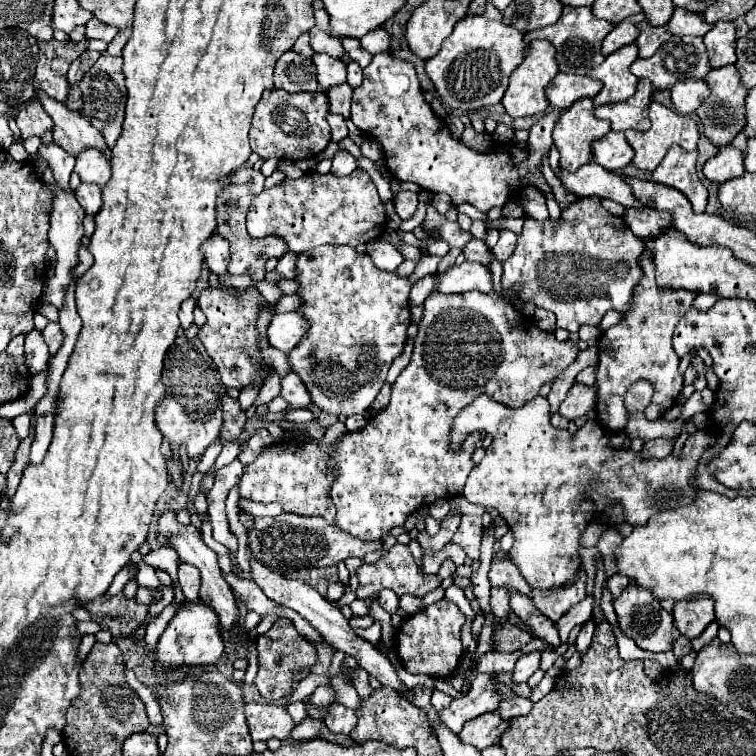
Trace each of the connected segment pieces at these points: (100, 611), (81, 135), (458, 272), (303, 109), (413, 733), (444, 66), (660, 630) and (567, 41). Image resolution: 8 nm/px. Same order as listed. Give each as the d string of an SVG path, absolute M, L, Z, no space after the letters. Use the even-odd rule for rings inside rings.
M121 593L115 597L101 597L93 603L85 603L93 621L103 629L107 627L113 637L129 637L145 619L145 609L133 599L125 599Z
M35 89L41 105L53 119L53 141L65 147L73 157L81 153L85 147L93 147L99 151L105 151L105 141L101 139L101 133L91 127L89 119L81 117L79 113L73 113L67 109L67 105L59 103L57 99L49 97L43 89Z
M461 263L449 267L443 275L439 275L437 291L441 293L467 293L467 291L493 291L493 279L489 267L481 263Z
M271 89L265 91L261 95L261 101L255 107L255 115L253 115L253 125L249 129L249 141L251 141L251 149L261 157L261 159L287 159L287 161L299 161L299 159L309 159L309 157L317 157L331 141L331 131L329 131L329 123L325 121L325 115L329 113L329 103L327 103L327 95L323 91L313 91L313 93L293 93L289 95L287 91L281 89Z
M391 687L375 689L369 697L361 699L357 709L357 727L349 735L353 741L361 739L381 739L391 747L417 747L419 755L441 755L437 749L437 739L429 735L429 724L424 711L407 700L399 699Z
M487 5L485 13L469 13L455 25L453 33L443 41L439 53L425 61L425 73L433 81L443 105L463 111L483 109L501 101L511 71L523 61L525 47L527 43L523 41L523 35L513 31L513 27L505 27L501 23L501 11Z
M625 587L625 591L613 601L617 619L619 619L619 629L623 635L631 637L641 649L651 651L651 653L665 653L671 651L673 641L679 637L679 631L673 625L673 615L667 613L649 591L641 591L639 587Z
M565 7L559 21L555 25L543 27L541 31L531 31L525 35L525 41L531 43L535 39L545 39L555 47L555 61L559 71L587 75L589 69L599 65L605 57L601 55L601 41L613 29L609 21L601 21L591 13L591 7Z

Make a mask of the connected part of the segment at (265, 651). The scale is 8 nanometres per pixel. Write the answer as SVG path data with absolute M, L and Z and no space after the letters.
M279 619L273 627L257 637L257 689L267 701L279 701L291 693L297 679L303 673L309 673L311 667L317 663L317 649L305 637L301 637L295 625L289 619Z

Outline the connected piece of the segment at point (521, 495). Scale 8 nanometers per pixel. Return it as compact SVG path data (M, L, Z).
M479 395L457 415L453 431L485 431L493 437L485 459L469 473L463 495L475 505L497 509L507 521L515 535L509 557L533 589L557 587L573 577L573 571L581 567L579 535L613 501L623 503L625 521L631 525L645 525L661 507L691 503L697 489L689 485L689 475L701 451L713 443L713 435L697 430L689 435L679 457L641 459L633 451L613 449L595 421L587 421L573 437L569 431L555 429L549 423L545 397L513 409Z

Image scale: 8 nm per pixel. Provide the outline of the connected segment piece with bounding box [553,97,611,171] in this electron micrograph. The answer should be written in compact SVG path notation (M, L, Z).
M583 97L577 103L573 103L569 109L561 113L561 119L555 123L553 129L553 141L561 153L561 167L567 171L577 171L581 165L585 165L591 159L591 141L601 139L611 127L607 121L601 121L593 115L593 103L591 99Z

